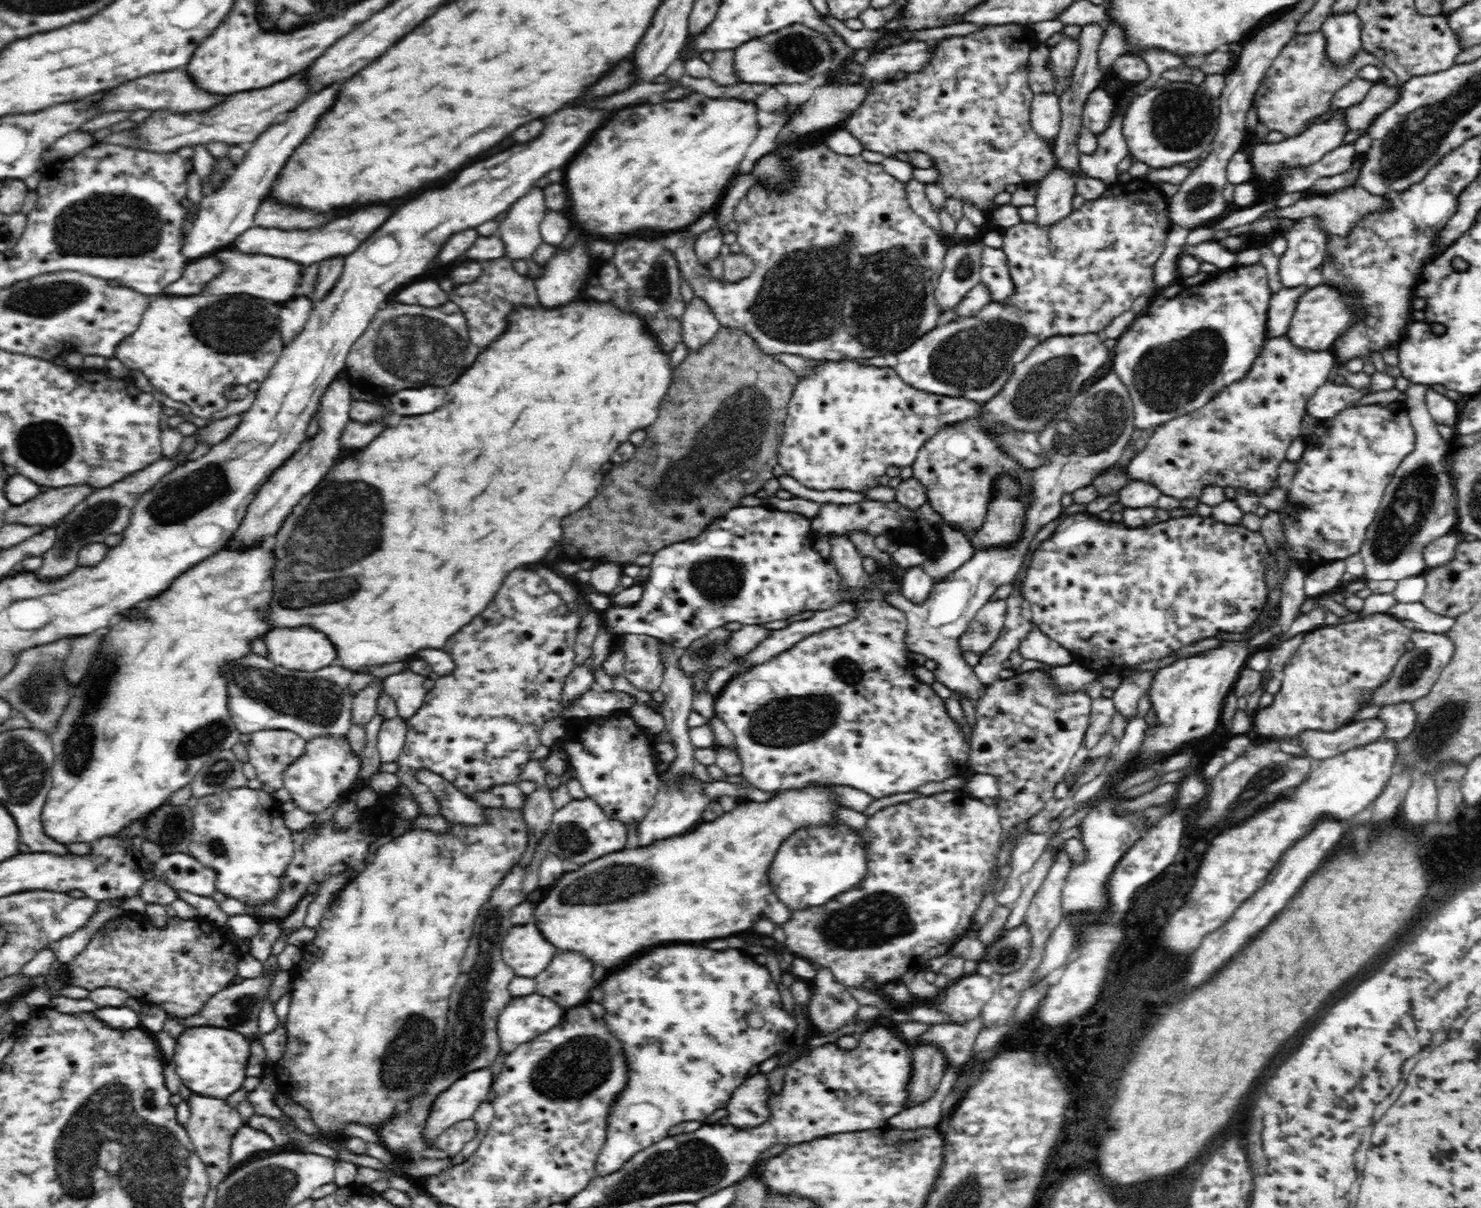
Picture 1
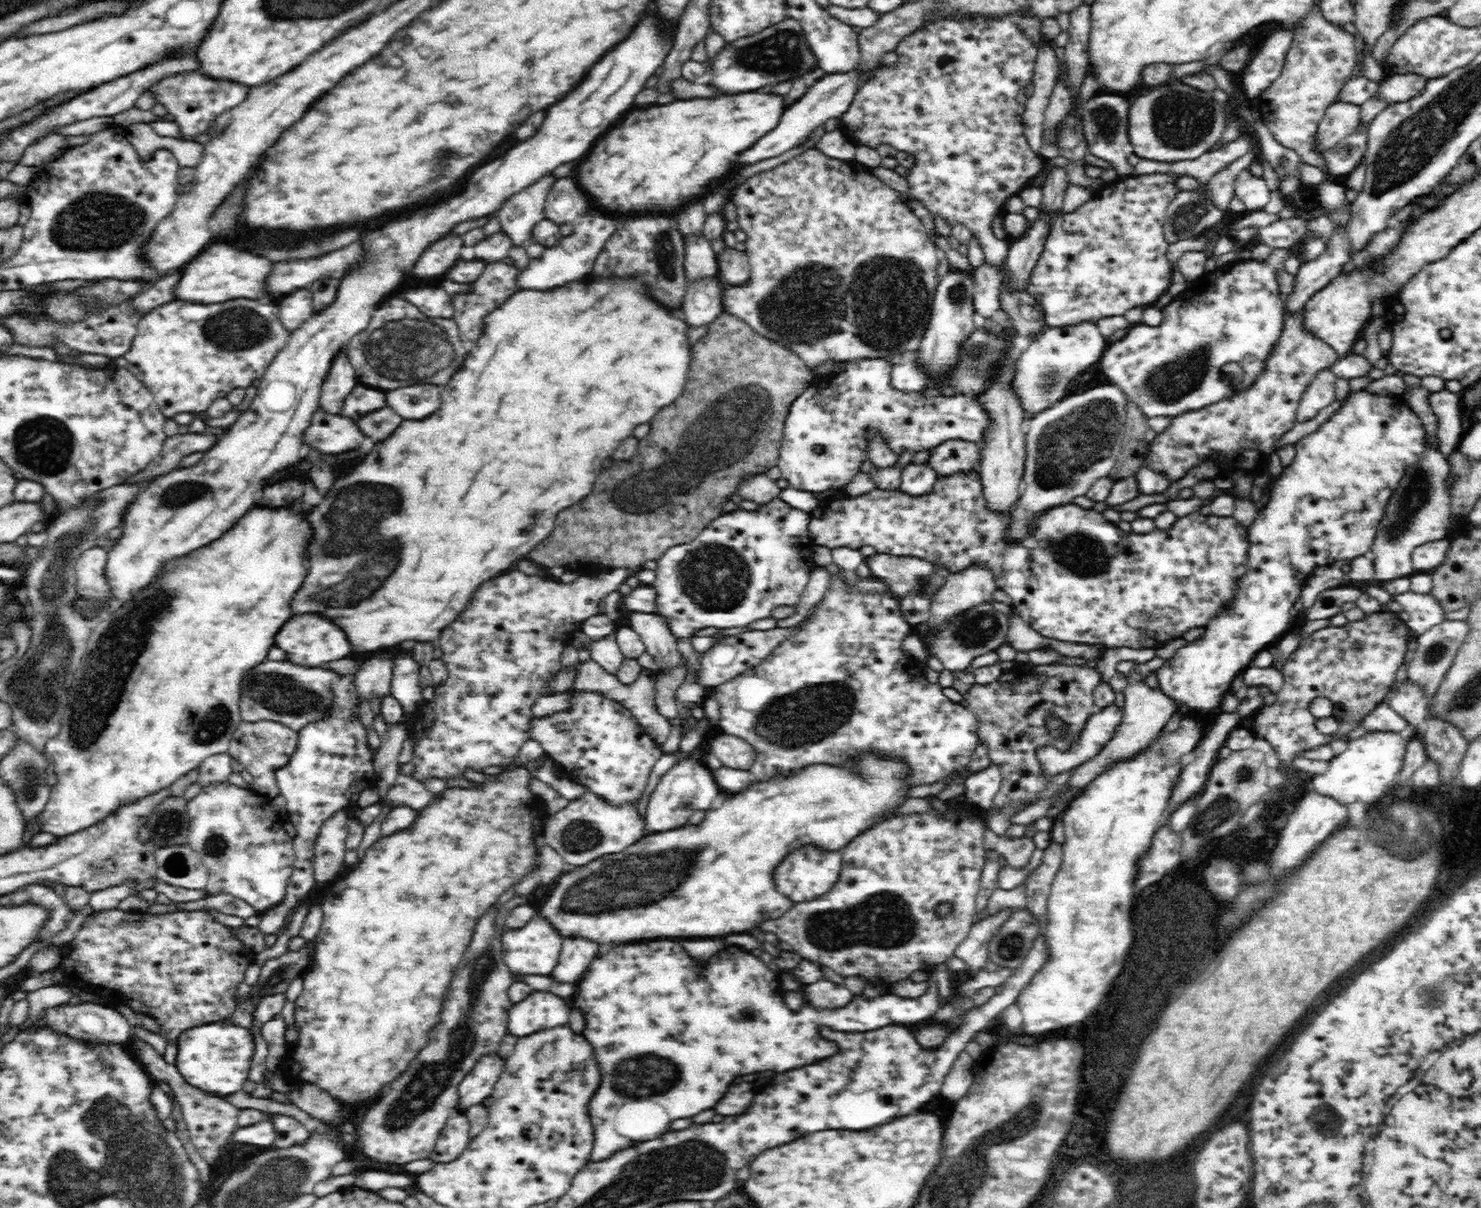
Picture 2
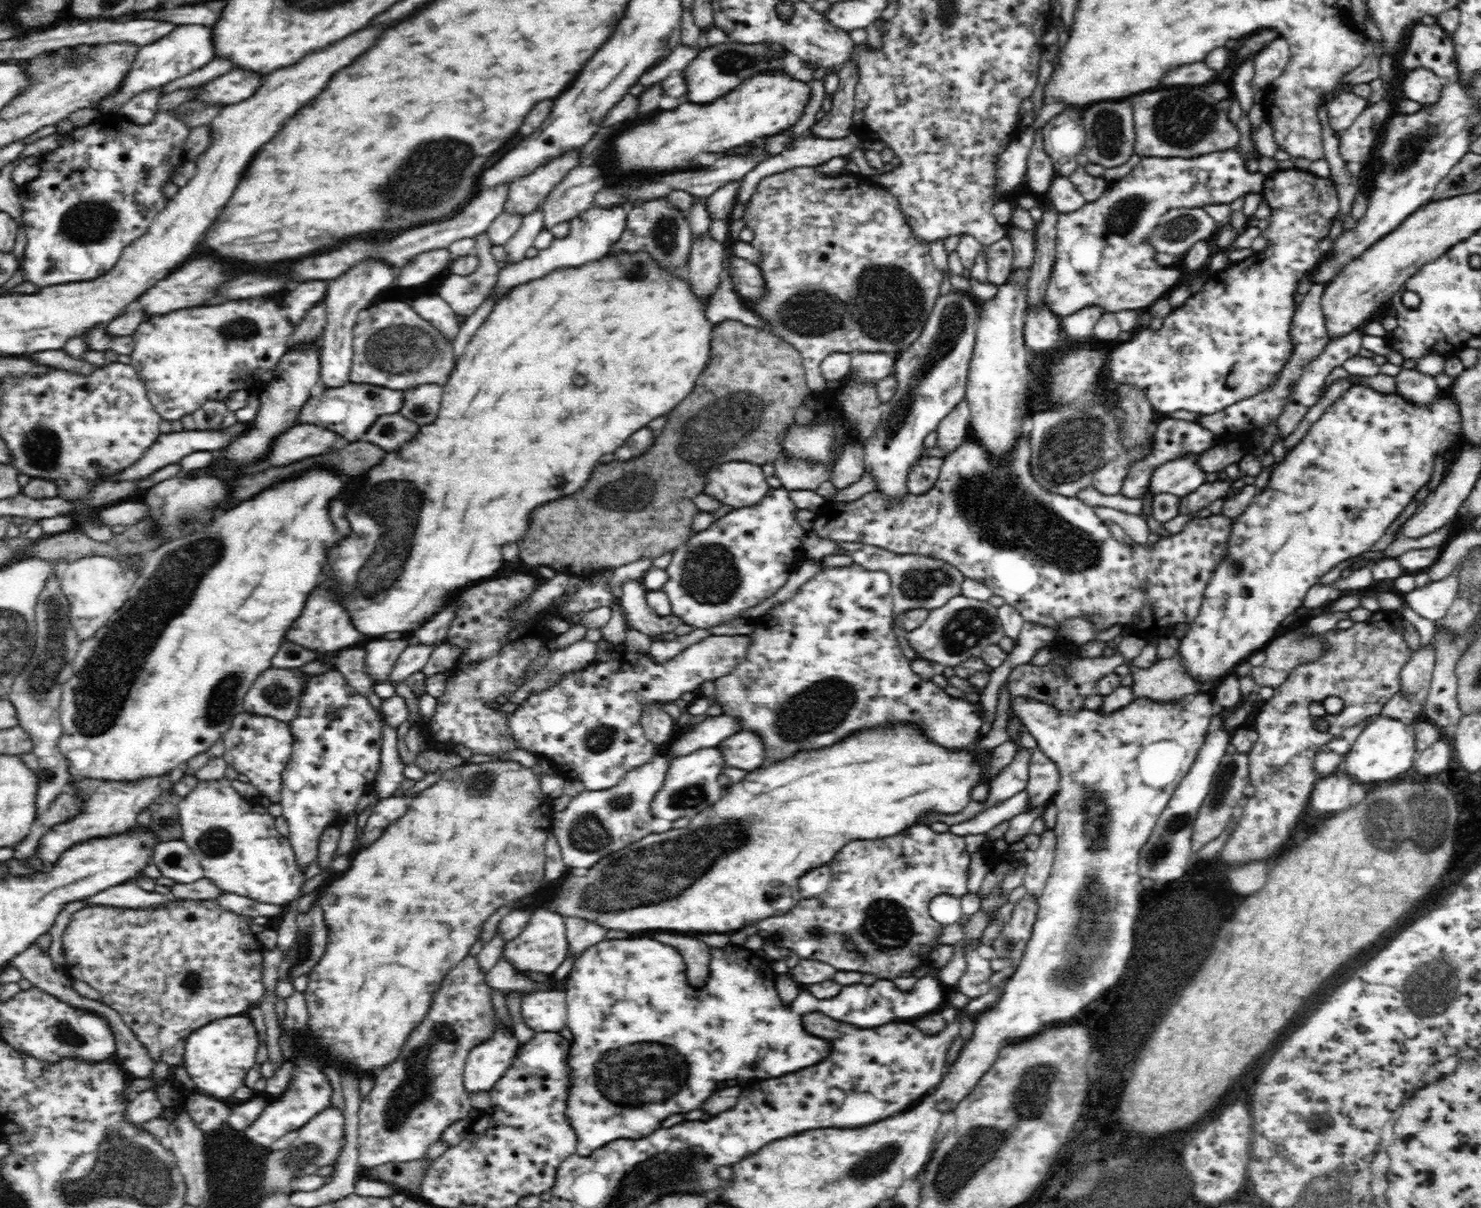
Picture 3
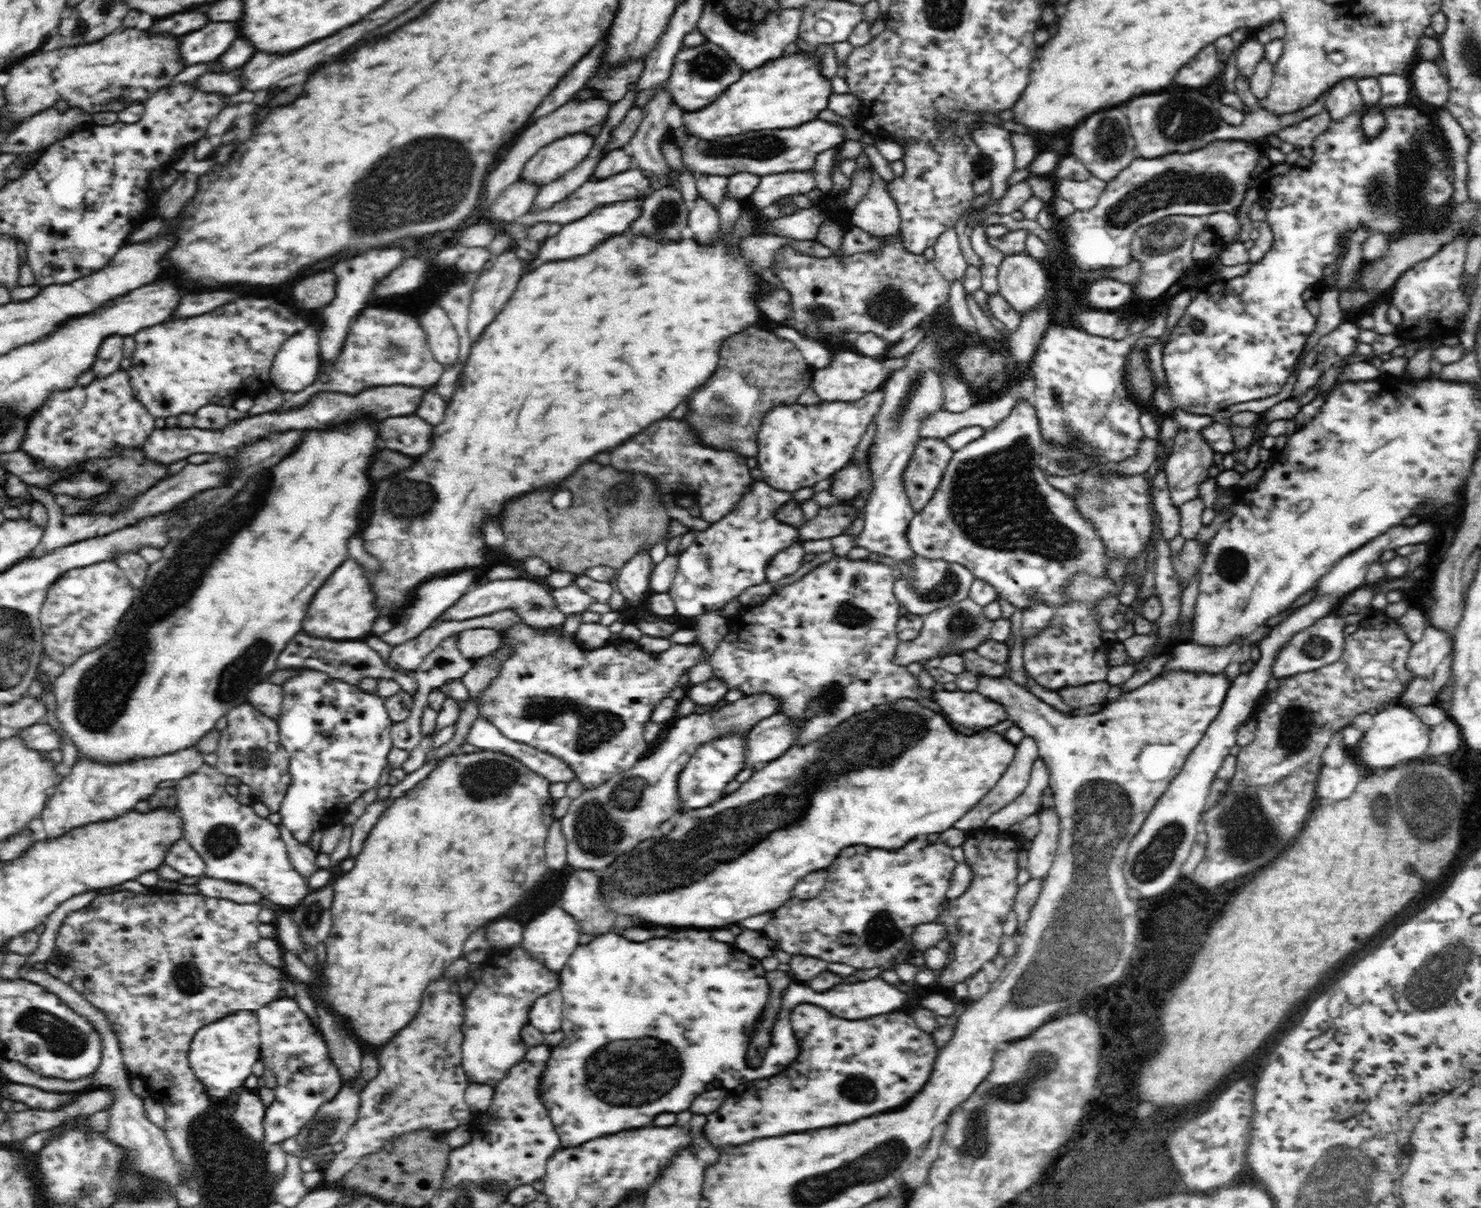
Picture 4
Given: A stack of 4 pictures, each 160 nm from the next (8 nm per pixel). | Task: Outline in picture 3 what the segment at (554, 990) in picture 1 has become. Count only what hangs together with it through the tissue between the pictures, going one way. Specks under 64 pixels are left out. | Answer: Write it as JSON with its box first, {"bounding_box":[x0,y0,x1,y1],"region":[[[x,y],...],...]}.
{"bounding_box":[566,917,607,956],"region":[[[572,917],[566,919],[566,936],[569,944],[570,954],[580,956],[588,946],[598,944],[606,938],[607,929],[596,922],[586,922],[586,919]]]}

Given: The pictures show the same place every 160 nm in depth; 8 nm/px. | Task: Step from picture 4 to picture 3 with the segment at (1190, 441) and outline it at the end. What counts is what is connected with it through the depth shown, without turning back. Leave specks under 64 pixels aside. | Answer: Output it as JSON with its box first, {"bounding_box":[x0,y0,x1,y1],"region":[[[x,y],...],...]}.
{"bounding_box":[1149,454,1206,498],"region":[[[1182,454],[1154,469],[1149,491],[1153,494],[1170,493],[1180,498],[1206,483],[1206,472],[1197,463],[1199,454]]]}

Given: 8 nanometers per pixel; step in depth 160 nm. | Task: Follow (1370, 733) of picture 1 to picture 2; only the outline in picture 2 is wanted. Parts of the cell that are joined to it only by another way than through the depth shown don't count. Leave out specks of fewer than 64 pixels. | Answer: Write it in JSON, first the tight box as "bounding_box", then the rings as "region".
{"bounding_box":[1359,703,1416,740],"region":[[[1380,703],[1368,716],[1365,716],[1359,724],[1359,732],[1372,732],[1374,730],[1393,730],[1399,732],[1409,740],[1416,734],[1415,729],[1399,712],[1389,706],[1389,703]]]}

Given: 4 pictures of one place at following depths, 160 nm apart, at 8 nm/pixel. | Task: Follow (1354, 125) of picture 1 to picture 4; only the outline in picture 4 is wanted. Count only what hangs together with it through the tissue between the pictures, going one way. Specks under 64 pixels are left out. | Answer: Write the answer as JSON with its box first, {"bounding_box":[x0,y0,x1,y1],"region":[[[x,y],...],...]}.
{"bounding_box":[1409,60,1450,108],"region":[[[1419,60],[1409,75],[1414,94],[1437,108],[1445,106],[1450,88],[1446,74],[1440,69],[1436,62]]]}

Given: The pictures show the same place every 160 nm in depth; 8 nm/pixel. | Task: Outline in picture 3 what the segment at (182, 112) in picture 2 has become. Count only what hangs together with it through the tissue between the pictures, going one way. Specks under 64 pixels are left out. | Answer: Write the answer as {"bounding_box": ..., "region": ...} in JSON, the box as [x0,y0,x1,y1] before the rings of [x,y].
{"bounding_box":[196,68,262,104],"region":[[[238,68],[203,85],[196,100],[212,102],[212,104],[236,104],[250,98],[260,84],[262,84],[260,74]]]}

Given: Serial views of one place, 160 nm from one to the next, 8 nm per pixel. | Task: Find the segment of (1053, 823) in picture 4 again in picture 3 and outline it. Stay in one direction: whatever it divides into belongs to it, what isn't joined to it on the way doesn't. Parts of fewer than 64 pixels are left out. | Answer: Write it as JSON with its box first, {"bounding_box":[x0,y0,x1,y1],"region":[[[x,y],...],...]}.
{"bounding_box":[1023,828,1057,898],"region":[[[1046,828],[1039,838],[1040,846],[1029,854],[1030,860],[1023,878],[1027,892],[1038,898],[1048,880],[1057,846],[1057,836],[1053,829]]]}

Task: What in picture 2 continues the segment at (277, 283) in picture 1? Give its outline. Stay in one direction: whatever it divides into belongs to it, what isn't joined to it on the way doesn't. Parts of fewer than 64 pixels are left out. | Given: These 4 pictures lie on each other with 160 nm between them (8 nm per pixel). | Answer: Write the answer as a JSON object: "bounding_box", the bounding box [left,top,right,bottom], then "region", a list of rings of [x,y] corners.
{"bounding_box":[174,244,272,304],"region":[[[226,244],[210,246],[202,251],[200,256],[194,258],[194,262],[186,264],[182,270],[182,278],[174,290],[174,298],[182,298],[186,302],[196,304],[216,304],[226,302],[234,298],[262,298],[264,292],[264,280],[266,274],[272,270],[272,262],[262,256],[252,256],[248,252],[238,252],[236,248],[230,248]]]}

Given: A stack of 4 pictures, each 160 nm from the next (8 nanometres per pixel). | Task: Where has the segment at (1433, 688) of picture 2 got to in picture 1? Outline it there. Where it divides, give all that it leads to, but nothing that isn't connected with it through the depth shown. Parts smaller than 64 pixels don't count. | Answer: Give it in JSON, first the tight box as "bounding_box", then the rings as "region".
{"bounding_box":[1371,630,1455,706],"region":[[[1413,630],[1410,638],[1409,649],[1400,657],[1390,678],[1374,691],[1371,696],[1372,703],[1386,706],[1398,704],[1398,702],[1413,702],[1426,696],[1455,651],[1454,643],[1447,633],[1436,634]]]}

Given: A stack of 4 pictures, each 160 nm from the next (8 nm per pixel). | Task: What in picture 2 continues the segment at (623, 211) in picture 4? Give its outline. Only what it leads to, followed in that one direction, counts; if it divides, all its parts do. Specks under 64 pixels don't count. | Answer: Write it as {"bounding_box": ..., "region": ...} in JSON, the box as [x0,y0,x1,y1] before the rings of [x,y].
{"bounding_box":[516,210,622,290],"region":[[[590,210],[588,214],[579,217],[573,223],[573,233],[565,236],[552,248],[544,250],[540,258],[530,259],[528,265],[518,270],[516,285],[520,289],[552,290],[556,286],[564,286],[568,282],[574,282],[576,278],[582,278],[592,272],[592,266],[596,257],[602,252],[605,242],[614,234],[620,226],[622,219],[614,218],[613,214],[600,214],[597,210]]]}

